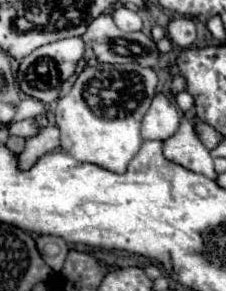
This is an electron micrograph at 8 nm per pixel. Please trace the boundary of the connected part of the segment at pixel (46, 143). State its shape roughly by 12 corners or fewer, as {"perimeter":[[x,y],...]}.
{"perimeter":[[47,125],[27,139],[17,157],[19,169],[59,149],[59,131]]}

